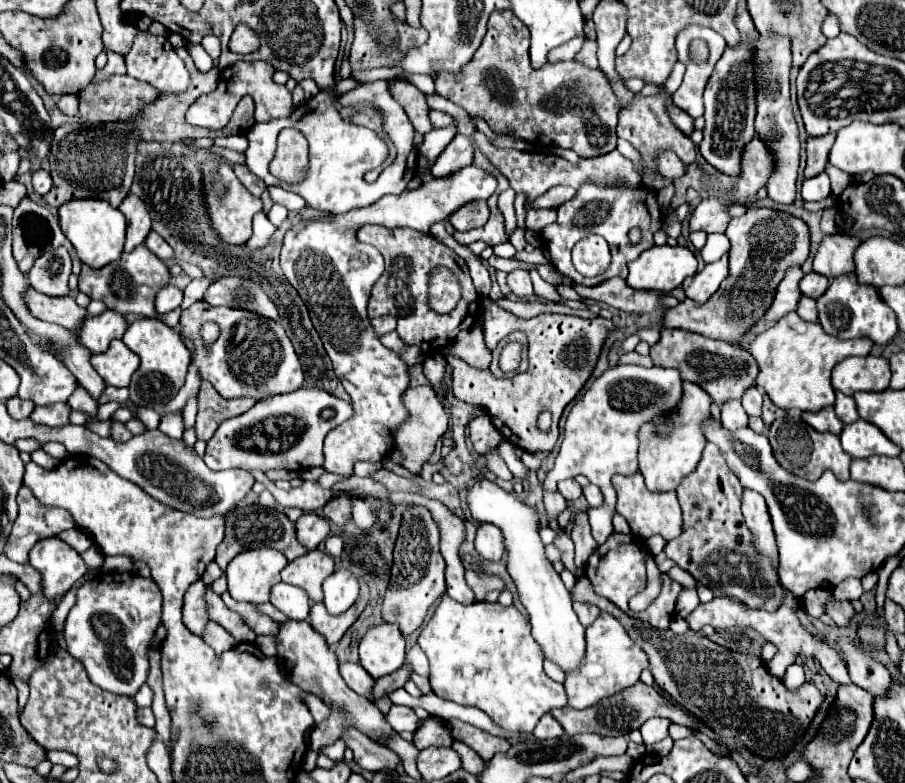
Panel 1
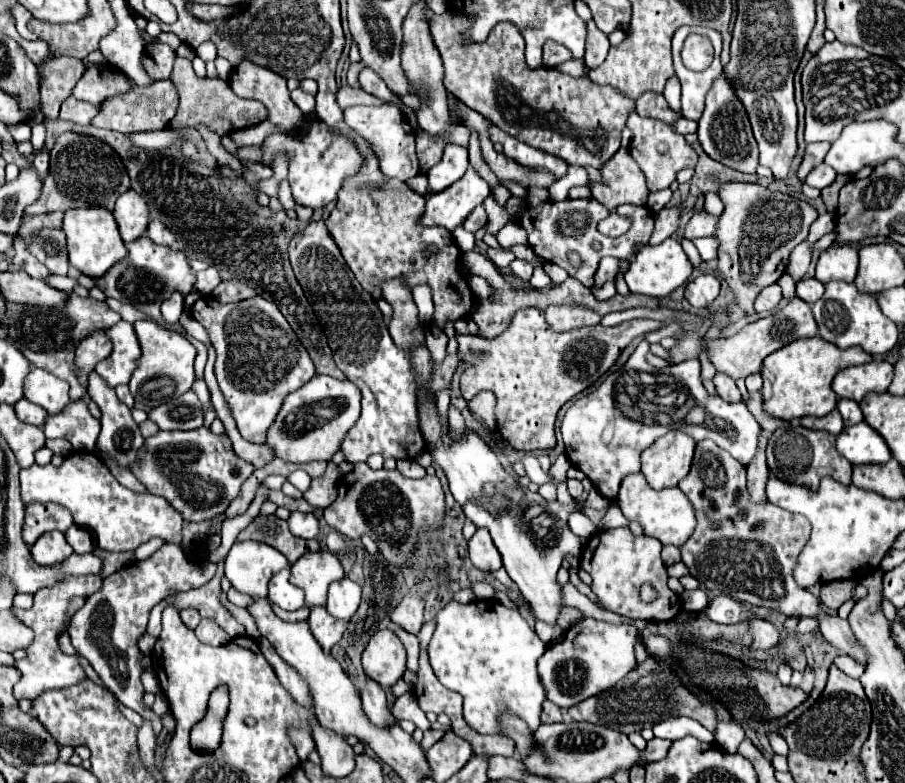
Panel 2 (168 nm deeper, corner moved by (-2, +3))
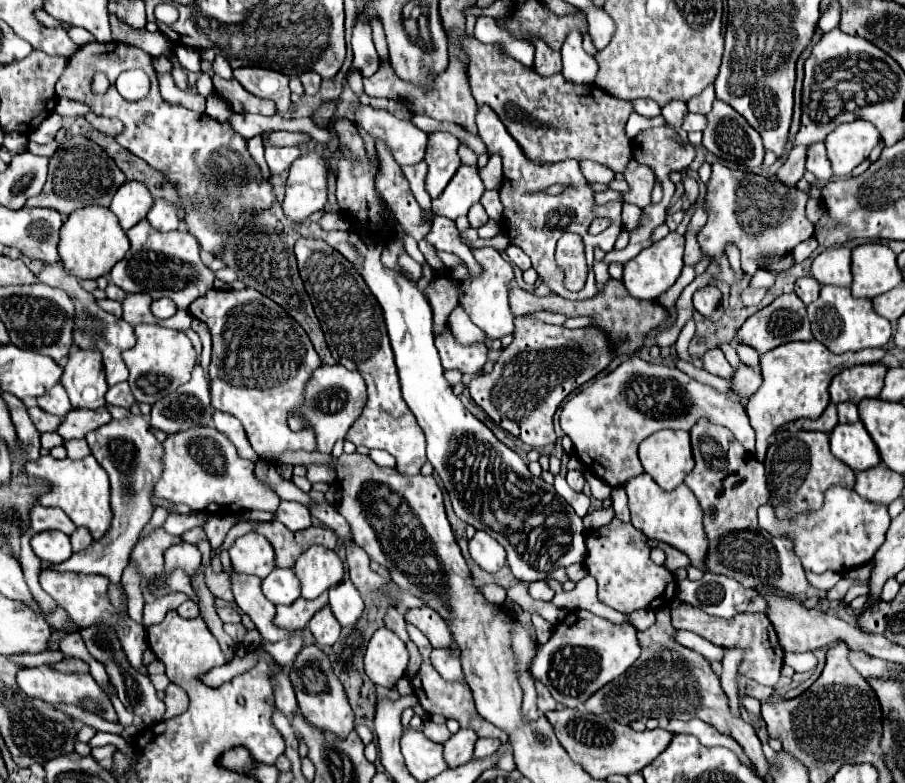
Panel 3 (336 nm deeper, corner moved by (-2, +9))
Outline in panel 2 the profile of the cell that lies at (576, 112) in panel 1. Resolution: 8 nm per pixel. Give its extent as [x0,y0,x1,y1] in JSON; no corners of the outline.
[426,11,636,169]

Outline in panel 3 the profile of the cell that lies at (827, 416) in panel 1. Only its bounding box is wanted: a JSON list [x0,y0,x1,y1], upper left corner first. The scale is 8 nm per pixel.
[796,403,838,433]

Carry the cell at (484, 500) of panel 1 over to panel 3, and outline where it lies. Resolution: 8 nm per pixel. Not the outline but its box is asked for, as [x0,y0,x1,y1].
[348,227,586,583]

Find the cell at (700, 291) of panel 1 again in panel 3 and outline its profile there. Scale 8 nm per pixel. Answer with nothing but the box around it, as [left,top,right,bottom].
[694,283,722,317]

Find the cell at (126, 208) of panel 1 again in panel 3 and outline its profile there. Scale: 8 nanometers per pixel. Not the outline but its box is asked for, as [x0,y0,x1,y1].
[112,181,154,231]

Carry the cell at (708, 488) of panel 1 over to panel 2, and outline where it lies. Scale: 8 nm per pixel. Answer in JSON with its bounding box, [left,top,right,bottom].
[678,439,868,667]

